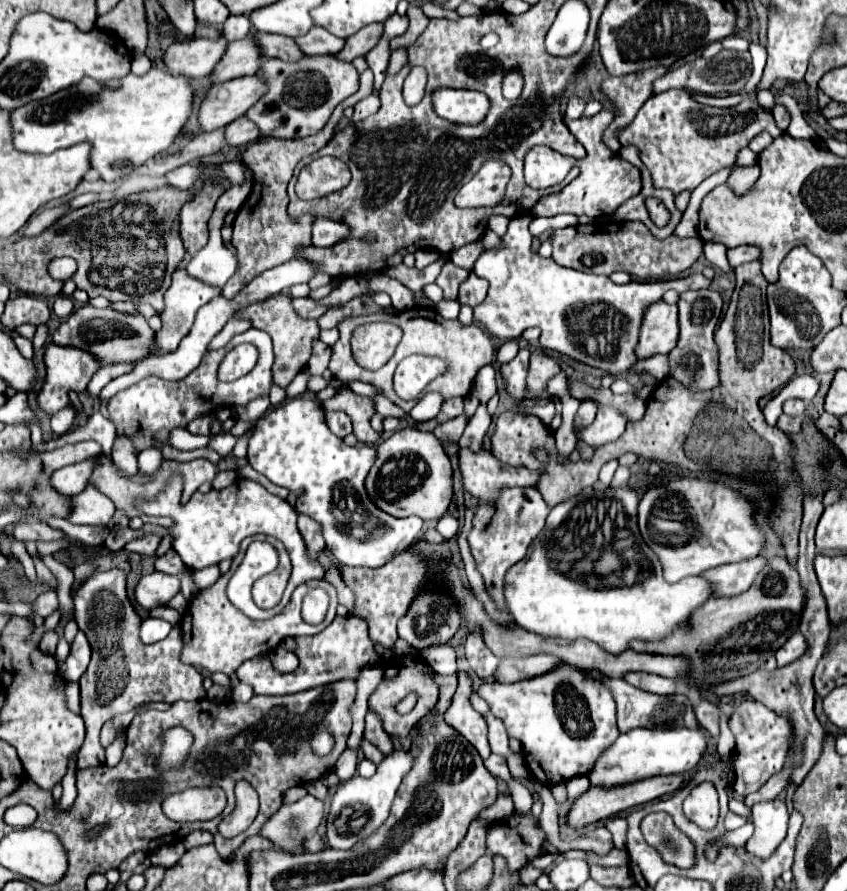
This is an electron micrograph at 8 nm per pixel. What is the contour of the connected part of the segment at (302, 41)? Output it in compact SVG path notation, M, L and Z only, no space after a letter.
M313 27L307 35L297 37L295 39L297 45L307 53L307 55L325 55L325 53L339 53L343 49L343 39L333 37L327 29L321 27Z

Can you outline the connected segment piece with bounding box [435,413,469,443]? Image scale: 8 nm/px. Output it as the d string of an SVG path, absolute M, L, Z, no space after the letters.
M463 413L463 415L459 415L459 417L455 417L455 419L447 421L447 423L443 423L441 427L437 427L437 429L435 429L435 435L437 435L441 441L455 441L455 443L457 443L457 439L461 437L461 433L463 433L465 427L467 427L467 421L469 421L469 417Z

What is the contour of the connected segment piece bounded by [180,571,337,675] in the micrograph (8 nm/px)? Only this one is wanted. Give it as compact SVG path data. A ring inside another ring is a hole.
M227 571L225 575L221 575L217 579L217 583L213 583L207 589L201 589L197 597L193 597L193 601L189 603L189 607L184 612L183 621L181 619L181 628L183 632L183 661L197 667L197 669L205 669L207 673L215 673L221 671L225 675L233 675L237 671L237 667L251 659L257 657L261 653L273 651L285 637L301 637L301 635L315 635L319 633L333 617L333 607L337 607L337 593L333 589L333 585L325 579L319 579L317 583L303 583L293 591L293 597L289 601L289 605L275 617L267 619L267 621L255 621L245 617L237 607L231 605L231 601L225 595L225 587L231 579L231 573ZM309 587L323 587L329 591L331 595L331 609L327 611L327 619L323 625L309 625L301 619L301 601L305 597L305 593L309 591Z

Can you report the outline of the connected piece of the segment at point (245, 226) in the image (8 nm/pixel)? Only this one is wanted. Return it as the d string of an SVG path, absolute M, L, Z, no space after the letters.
M367 69L359 77L357 93L347 97L333 111L323 133L313 135L309 139L299 139L299 141L281 141L281 139L273 139L273 137L271 139L261 137L241 153L241 161L245 161L249 165L249 169L253 171L253 189L249 193L247 201L241 205L241 209L235 217L235 223L233 223L231 245L235 247L237 257L239 257L239 271L227 281L221 295L225 295L227 299L237 297L237 293L241 289L245 289L245 285L253 277L261 275L265 269L271 269L275 265L281 265L281 263L293 259L301 249L311 245L311 227L313 227L313 221L317 221L317 217L313 217L313 213L303 213L301 217L289 217L287 183L289 183L299 159L309 157L309 155L313 155L313 151L325 147L329 143L329 139L333 137L333 133L337 131L343 111L347 107L353 107L363 97L371 95L371 91L373 91L373 73Z

